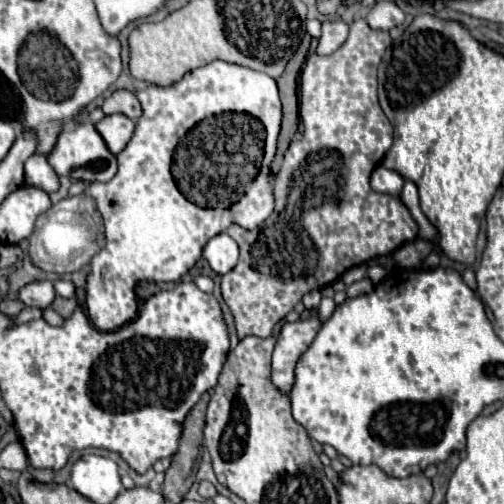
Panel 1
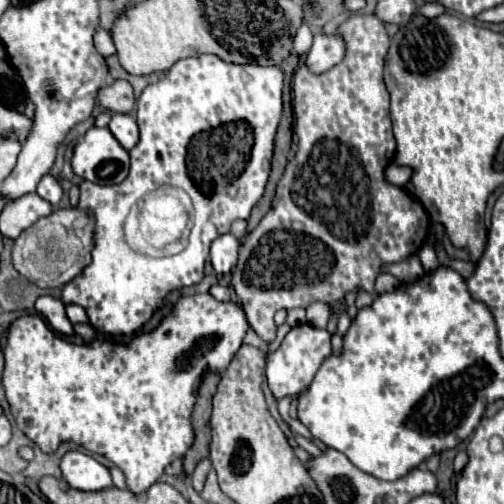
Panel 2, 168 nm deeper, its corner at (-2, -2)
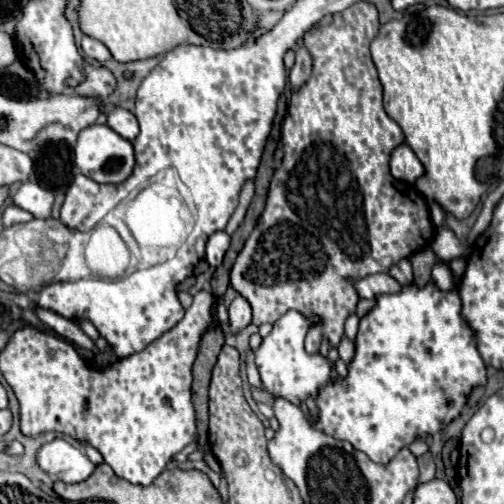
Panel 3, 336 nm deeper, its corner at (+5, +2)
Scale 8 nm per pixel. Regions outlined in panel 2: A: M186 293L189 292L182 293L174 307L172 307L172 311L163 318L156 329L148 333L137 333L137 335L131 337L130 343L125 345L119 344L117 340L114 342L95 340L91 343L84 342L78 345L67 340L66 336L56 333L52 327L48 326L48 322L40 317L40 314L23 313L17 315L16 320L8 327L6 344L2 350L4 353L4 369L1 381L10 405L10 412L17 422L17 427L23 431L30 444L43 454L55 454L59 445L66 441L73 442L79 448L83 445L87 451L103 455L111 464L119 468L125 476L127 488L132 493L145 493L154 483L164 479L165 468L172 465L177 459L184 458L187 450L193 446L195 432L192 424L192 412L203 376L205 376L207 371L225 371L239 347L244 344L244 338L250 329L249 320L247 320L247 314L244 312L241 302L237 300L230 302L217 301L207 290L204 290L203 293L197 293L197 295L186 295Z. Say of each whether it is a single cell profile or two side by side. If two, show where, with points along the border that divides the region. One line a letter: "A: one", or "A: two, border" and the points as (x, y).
A: one

